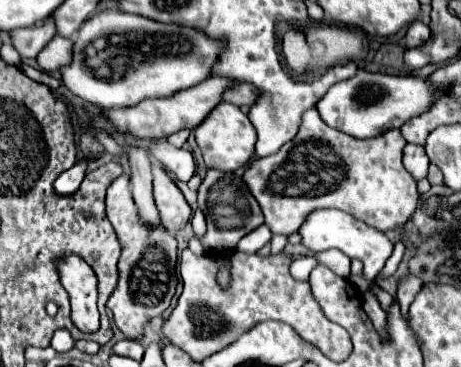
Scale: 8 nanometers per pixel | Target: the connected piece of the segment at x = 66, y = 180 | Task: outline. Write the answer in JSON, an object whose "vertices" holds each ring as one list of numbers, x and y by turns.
{"vertices":[[99,153,89,159,83,159,69,170,63,172,53,184,55,185,55,191,61,195,69,195,75,192,84,179,89,160,98,159,102,155,103,153]]}

